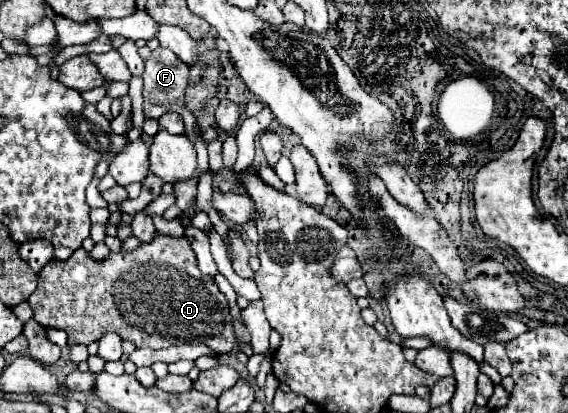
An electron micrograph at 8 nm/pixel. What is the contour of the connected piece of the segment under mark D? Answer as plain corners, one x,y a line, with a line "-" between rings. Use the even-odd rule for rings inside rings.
157,235
151,243
141,243
135,251
111,253
103,261
93,261
85,249
77,249
65,261
53,259
47,263
37,277
37,289
27,299
33,309
33,319
43,327
63,329
69,347
89,345
105,333
117,333
121,339
149,349
165,349
169,345
207,345
217,355
223,355
237,345
227,297
219,291
213,277
199,271
197,257
187,237
-
169,269
175,271
175,277
169,275

